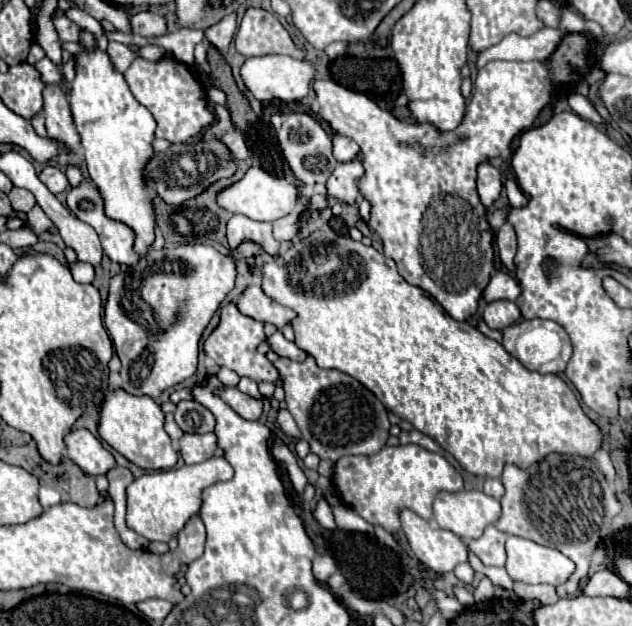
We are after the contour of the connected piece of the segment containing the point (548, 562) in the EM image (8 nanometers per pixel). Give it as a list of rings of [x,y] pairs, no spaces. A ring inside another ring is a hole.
[[[509,536],[505,548],[507,548],[505,568],[511,580],[557,586],[567,582],[569,576],[575,572],[575,562],[555,548],[547,548],[519,536]]]

